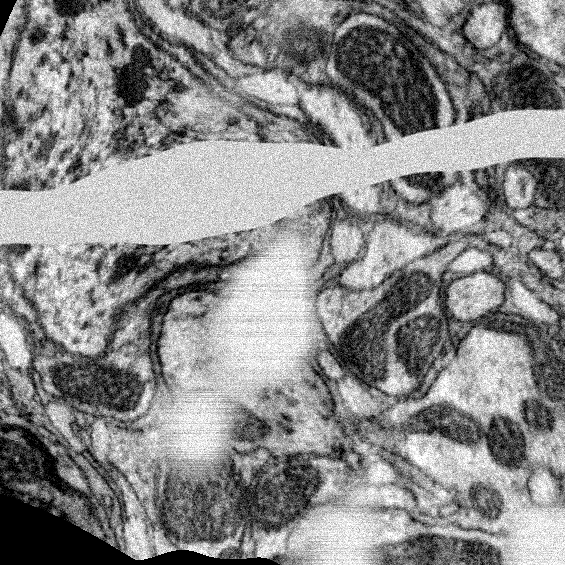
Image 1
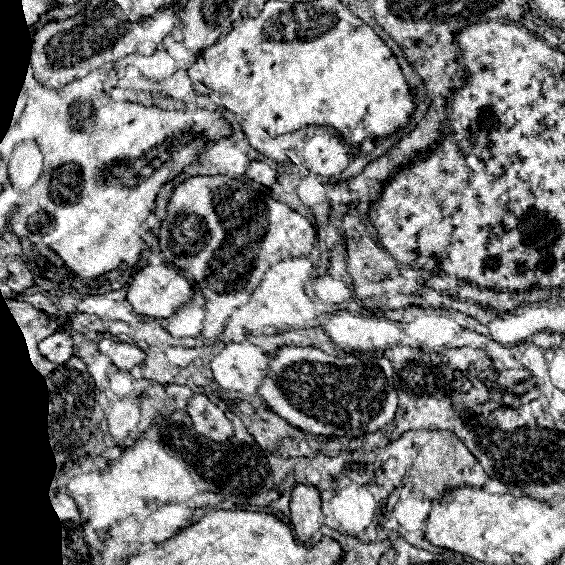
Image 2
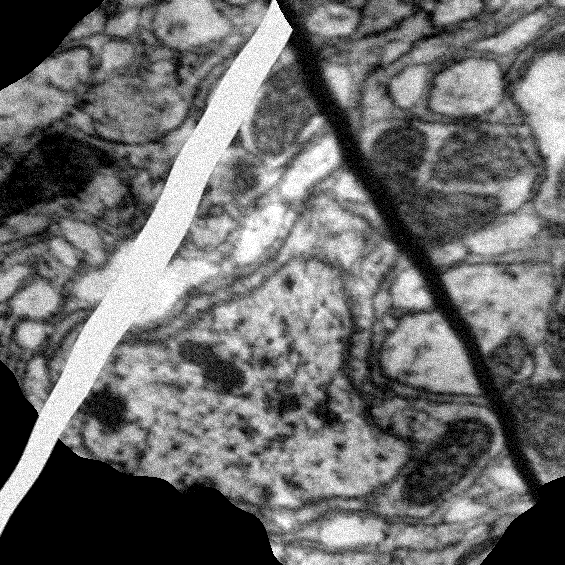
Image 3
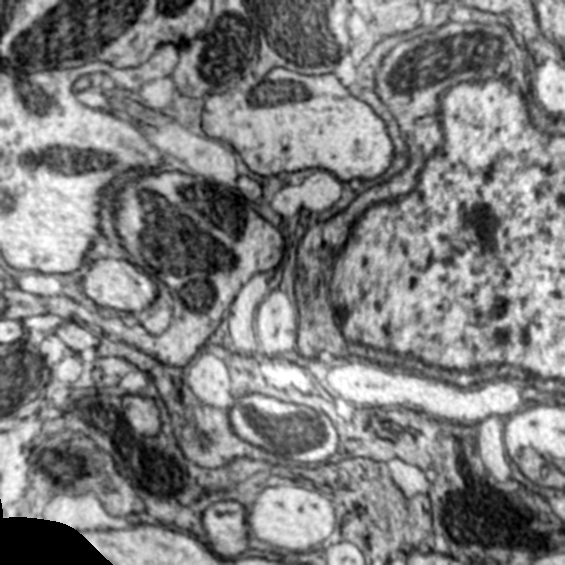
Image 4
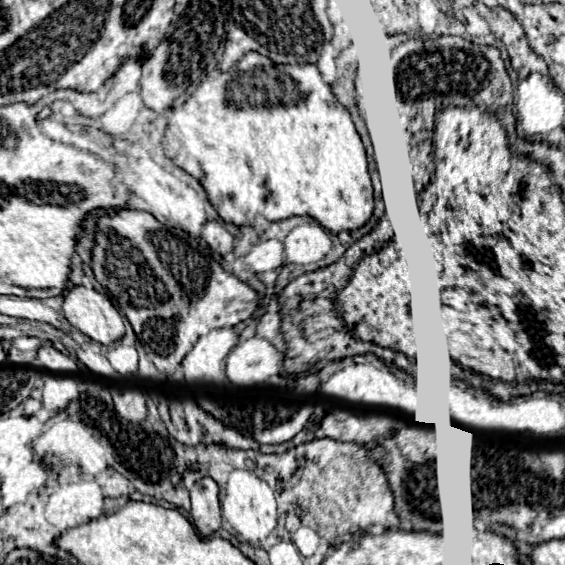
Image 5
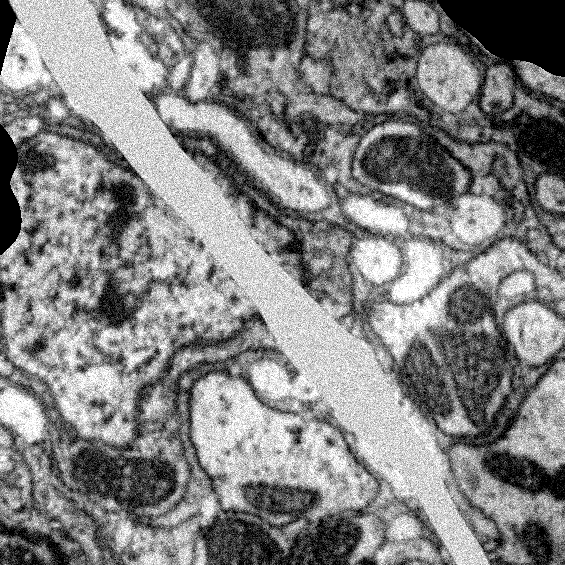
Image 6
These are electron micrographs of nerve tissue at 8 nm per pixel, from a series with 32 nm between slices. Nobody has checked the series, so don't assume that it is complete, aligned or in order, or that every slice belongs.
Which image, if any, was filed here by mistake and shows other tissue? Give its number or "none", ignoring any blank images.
none

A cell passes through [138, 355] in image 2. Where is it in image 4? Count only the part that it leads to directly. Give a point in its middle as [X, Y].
[76, 337]

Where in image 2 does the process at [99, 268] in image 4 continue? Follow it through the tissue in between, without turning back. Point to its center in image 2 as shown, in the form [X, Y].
[157, 291]

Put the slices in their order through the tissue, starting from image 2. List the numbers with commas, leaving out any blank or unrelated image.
2, 1, 3, 5, 6, 4

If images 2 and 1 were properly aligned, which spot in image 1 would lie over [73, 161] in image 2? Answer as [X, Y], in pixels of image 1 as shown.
[497, 460]

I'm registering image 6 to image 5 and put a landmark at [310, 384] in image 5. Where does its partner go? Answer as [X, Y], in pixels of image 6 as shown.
[332, 213]

